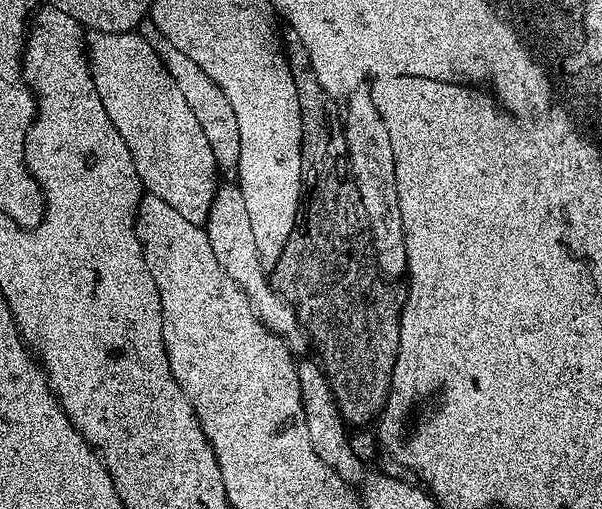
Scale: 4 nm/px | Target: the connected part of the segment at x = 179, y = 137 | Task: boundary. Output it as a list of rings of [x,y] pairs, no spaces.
[[[89,31],[86,36],[86,51],[98,98],[102,98],[102,106],[106,106],[110,122],[114,122],[114,130],[122,134],[122,140],[130,150],[130,156],[134,158],[134,166],[143,189],[149,195],[169,203],[182,218],[203,227],[218,189],[218,169],[210,142],[207,141],[206,134],[202,134],[202,126],[198,126],[194,119],[182,90],[178,90],[178,82],[170,78],[166,66],[160,61],[150,42],[140,36],[139,31]]]

